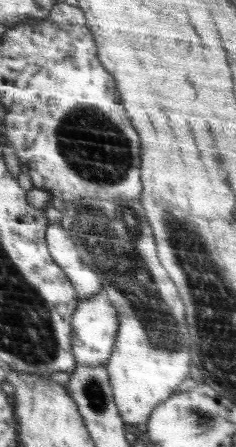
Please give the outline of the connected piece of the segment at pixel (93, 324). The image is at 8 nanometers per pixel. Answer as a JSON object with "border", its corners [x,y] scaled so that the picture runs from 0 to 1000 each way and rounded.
{"border":[[[436,647],[411,660],[386,660],[377,669],[331,673],[326,691],[301,711],[301,785],[318,799],[318,819],[335,821],[419,821],[449,817],[475,792],[496,747],[496,696],[470,682],[453,655]]]}

